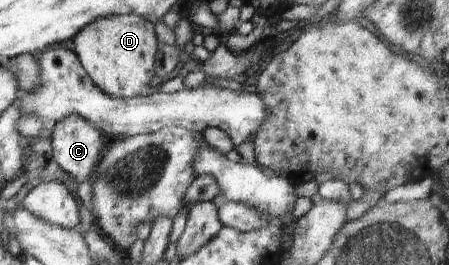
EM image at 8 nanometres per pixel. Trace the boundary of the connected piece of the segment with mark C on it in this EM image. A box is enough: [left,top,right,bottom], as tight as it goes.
[51,115,104,182]

